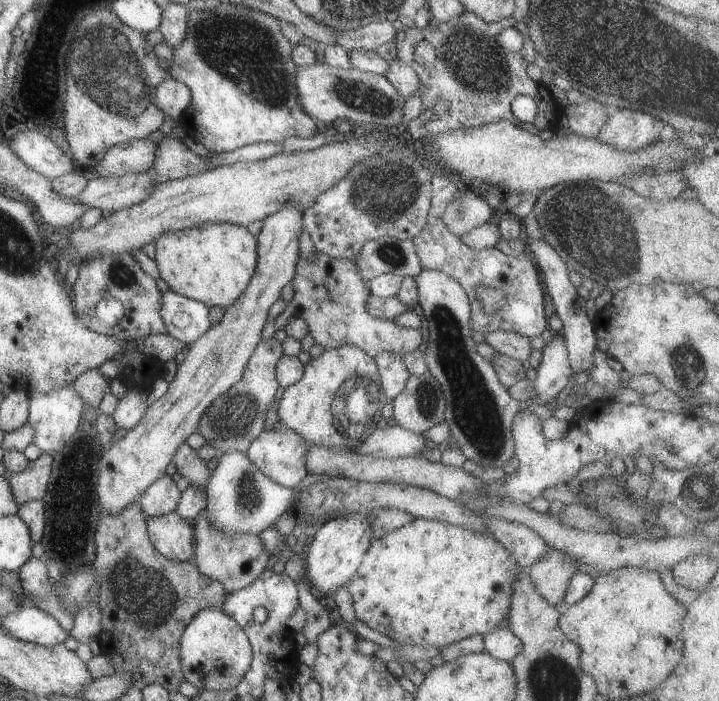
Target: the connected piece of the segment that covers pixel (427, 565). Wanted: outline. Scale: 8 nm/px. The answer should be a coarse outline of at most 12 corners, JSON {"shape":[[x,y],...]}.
{"shape":[[413,519],[346,585],[365,626],[447,645],[505,621],[524,568],[492,537]]}

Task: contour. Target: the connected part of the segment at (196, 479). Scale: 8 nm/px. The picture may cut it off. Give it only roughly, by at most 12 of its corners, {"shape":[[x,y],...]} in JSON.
{"shape":[[179,444],[172,462],[189,485],[206,492],[210,470],[195,449]]}

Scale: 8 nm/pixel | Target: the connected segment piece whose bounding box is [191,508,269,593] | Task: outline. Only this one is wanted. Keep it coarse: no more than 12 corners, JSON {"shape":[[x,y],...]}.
{"shape":[[204,508],[191,525],[192,562],[227,593],[266,569],[257,535],[227,535]]}

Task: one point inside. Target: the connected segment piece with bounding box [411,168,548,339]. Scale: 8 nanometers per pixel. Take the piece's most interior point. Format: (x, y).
(437, 249)

